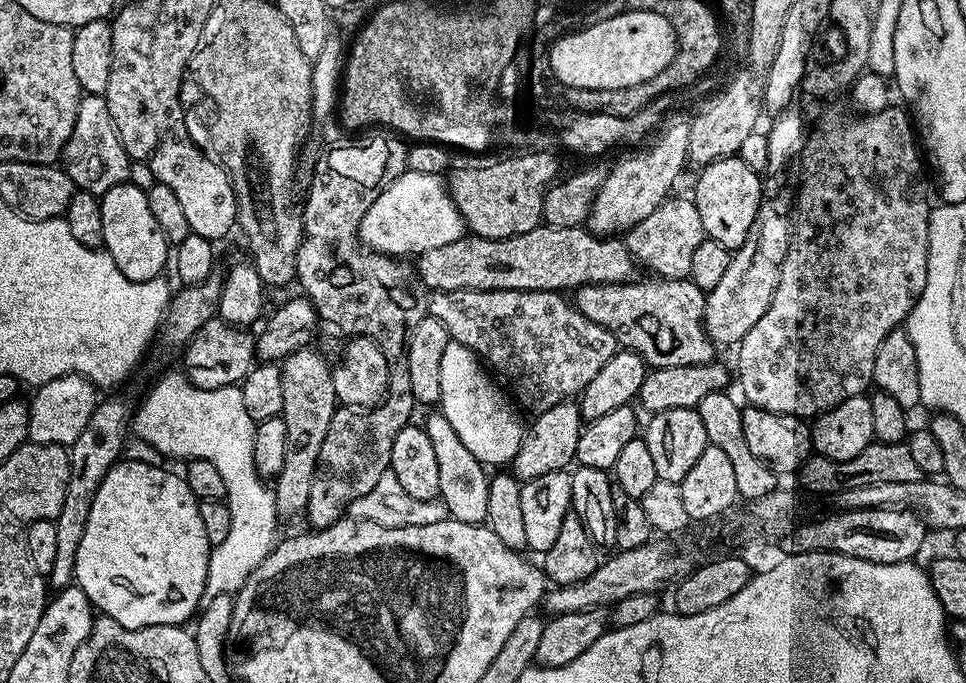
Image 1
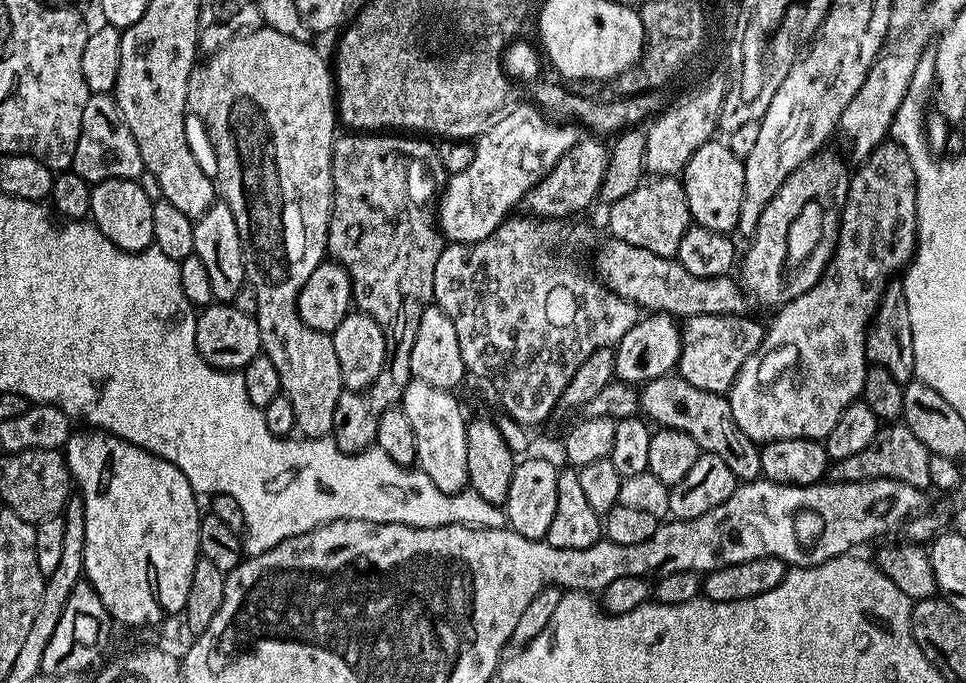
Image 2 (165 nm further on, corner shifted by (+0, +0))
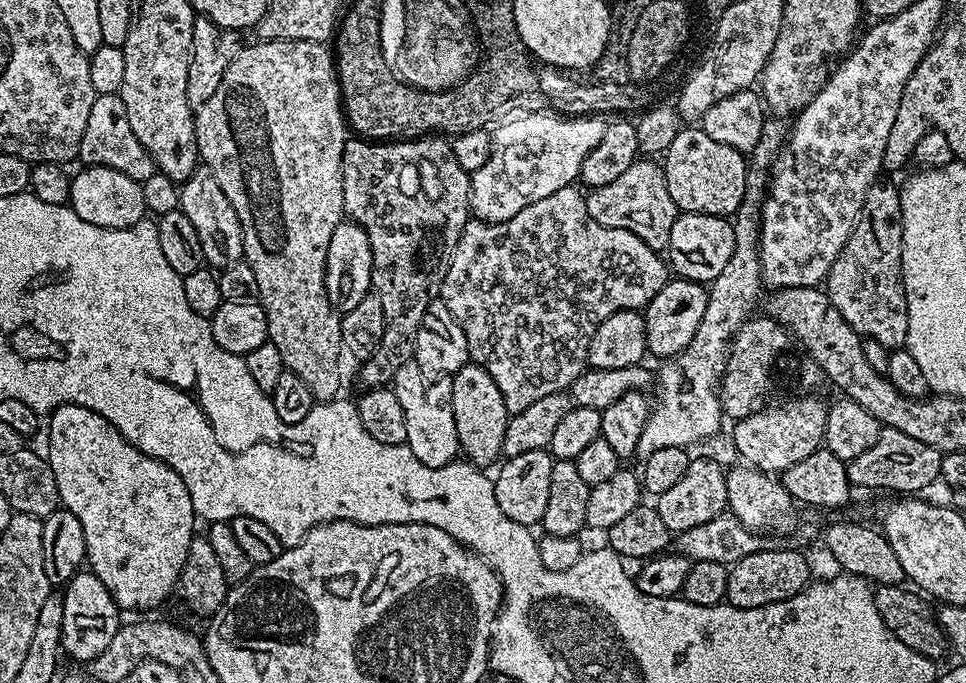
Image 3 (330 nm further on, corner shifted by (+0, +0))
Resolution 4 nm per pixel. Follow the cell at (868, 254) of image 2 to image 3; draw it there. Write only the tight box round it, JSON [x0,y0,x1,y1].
[731,394,829,474]

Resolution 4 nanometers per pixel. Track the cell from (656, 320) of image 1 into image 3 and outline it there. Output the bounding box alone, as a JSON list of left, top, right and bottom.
[720,314,822,422]

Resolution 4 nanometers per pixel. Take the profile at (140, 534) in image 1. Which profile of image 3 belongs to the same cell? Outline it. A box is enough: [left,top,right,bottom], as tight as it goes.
[46,404,198,614]

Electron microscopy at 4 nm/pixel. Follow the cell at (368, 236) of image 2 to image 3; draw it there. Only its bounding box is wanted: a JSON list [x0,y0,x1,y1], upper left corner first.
[342,138,472,389]

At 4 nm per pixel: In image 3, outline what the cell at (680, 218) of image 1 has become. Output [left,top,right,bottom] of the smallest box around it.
[586,158,678,250]

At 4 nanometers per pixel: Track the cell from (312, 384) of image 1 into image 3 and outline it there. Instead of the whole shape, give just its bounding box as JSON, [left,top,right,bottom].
[195,40,346,402]

